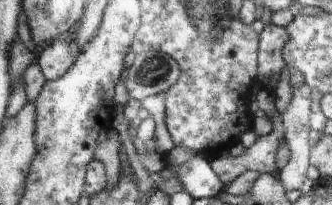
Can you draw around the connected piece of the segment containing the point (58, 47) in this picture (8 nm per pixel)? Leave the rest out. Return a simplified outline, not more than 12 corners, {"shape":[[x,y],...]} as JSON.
{"shape":[[57,41],[37,59],[45,81],[61,81],[83,47]]}

